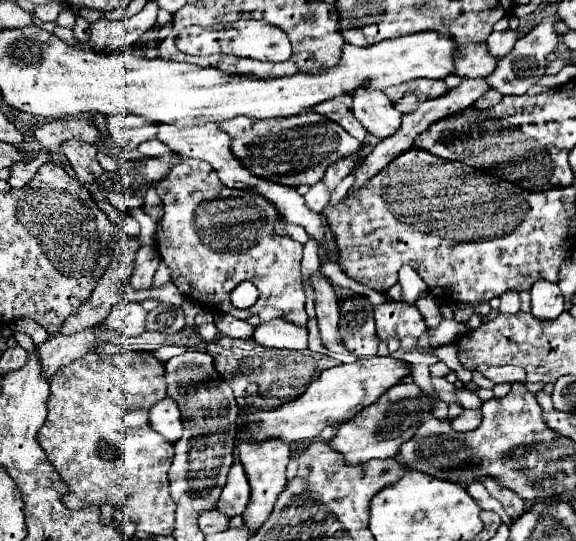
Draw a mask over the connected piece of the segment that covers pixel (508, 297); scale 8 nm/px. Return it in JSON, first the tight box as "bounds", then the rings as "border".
{"bounds":[500,291,520,313],"border":[[[506,291],[502,297],[500,297],[500,313],[518,313],[520,311],[520,293]]]}

